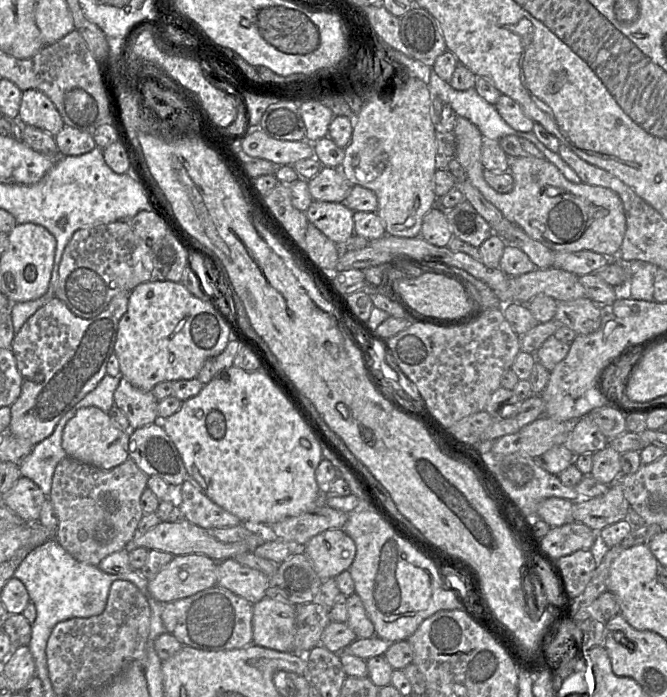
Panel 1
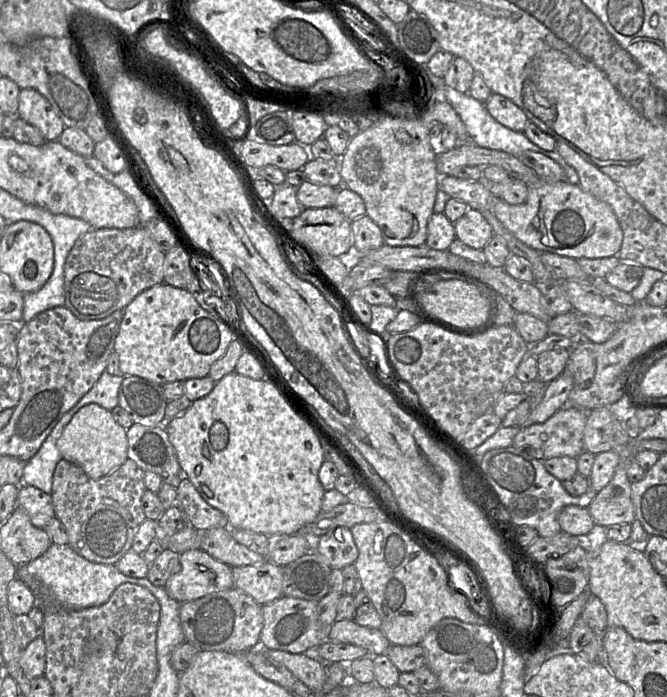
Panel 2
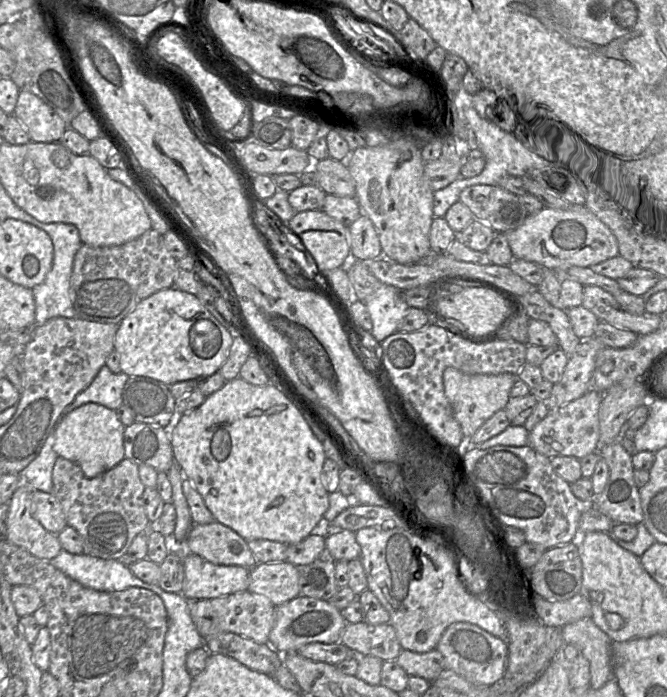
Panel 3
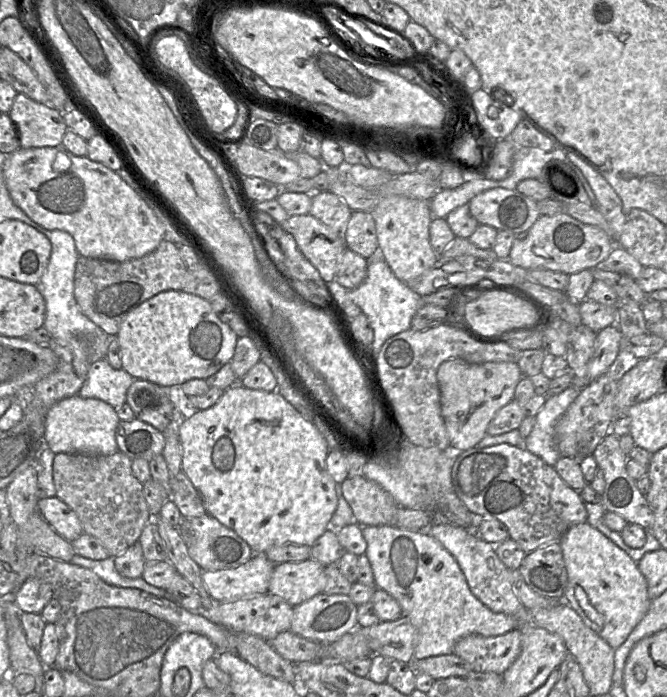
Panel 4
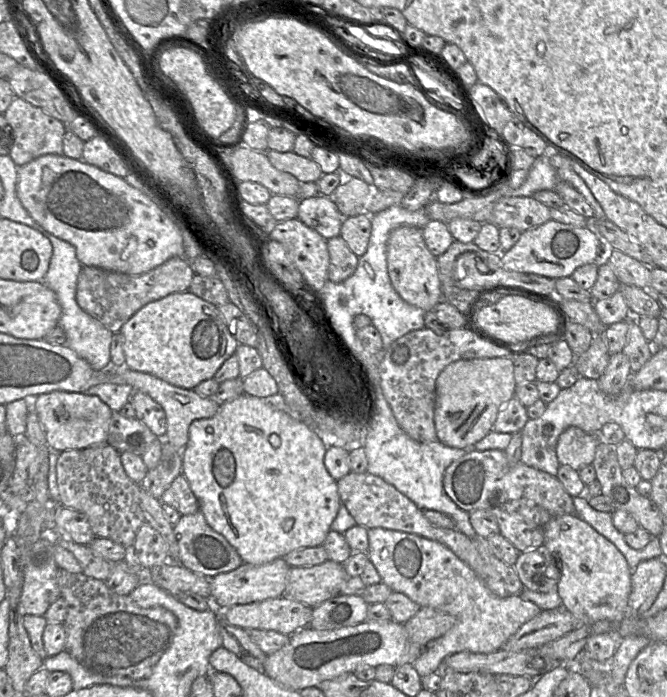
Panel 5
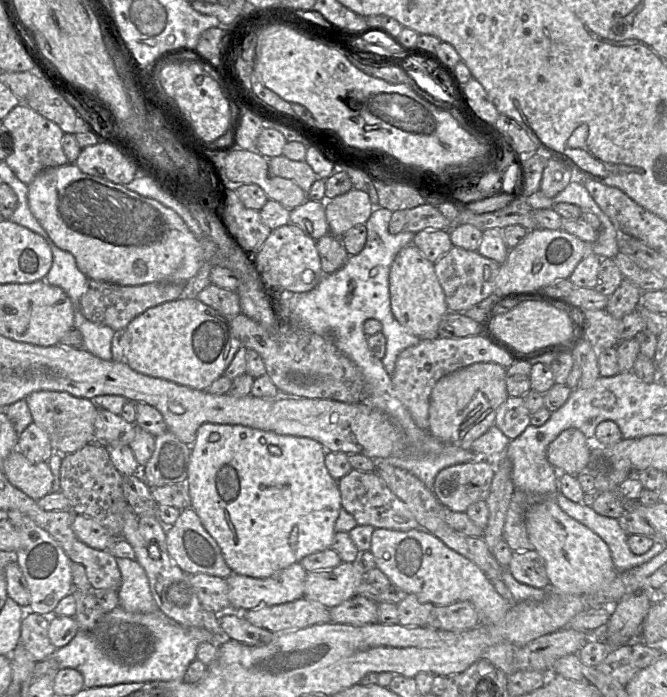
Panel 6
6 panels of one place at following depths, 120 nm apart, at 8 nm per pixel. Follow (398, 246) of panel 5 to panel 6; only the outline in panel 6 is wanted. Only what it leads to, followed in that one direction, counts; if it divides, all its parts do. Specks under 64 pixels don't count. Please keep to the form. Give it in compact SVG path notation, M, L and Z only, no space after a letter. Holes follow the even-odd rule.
M407 245L394 258L389 274L389 294L393 316L410 334L420 338L420 341L439 337L439 323L449 310L443 289L435 274L434 263L428 261L415 245Z

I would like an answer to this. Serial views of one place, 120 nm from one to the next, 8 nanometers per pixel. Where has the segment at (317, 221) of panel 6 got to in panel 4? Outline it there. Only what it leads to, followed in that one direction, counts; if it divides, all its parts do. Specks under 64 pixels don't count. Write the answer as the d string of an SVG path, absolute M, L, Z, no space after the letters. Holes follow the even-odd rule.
M330 191L311 194L309 214L337 232L344 234L351 216L350 208Z

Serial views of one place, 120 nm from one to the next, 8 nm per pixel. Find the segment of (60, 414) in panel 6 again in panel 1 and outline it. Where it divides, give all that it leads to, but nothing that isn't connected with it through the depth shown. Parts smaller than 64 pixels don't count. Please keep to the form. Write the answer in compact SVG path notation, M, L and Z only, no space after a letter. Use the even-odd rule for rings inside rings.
M84 407L66 424L62 435L62 447L67 457L75 458L103 470L110 470L129 459L130 431L119 428L108 413L98 407Z

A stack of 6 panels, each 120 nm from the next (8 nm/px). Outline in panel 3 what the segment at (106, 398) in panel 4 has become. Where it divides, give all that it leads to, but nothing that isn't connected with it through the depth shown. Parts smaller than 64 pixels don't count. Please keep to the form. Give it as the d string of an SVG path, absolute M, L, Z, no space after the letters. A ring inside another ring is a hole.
M105 364L91 384L63 410L63 416L89 402L117 410L123 404L122 393L128 378L129 376L122 371L113 373Z

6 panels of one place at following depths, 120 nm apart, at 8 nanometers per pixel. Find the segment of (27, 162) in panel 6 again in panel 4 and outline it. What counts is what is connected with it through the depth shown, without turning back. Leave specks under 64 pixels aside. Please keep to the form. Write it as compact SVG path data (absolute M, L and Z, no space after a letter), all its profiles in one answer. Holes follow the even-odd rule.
M18 93L8 113L16 126L20 147L56 147L62 143L67 126L62 113Z

